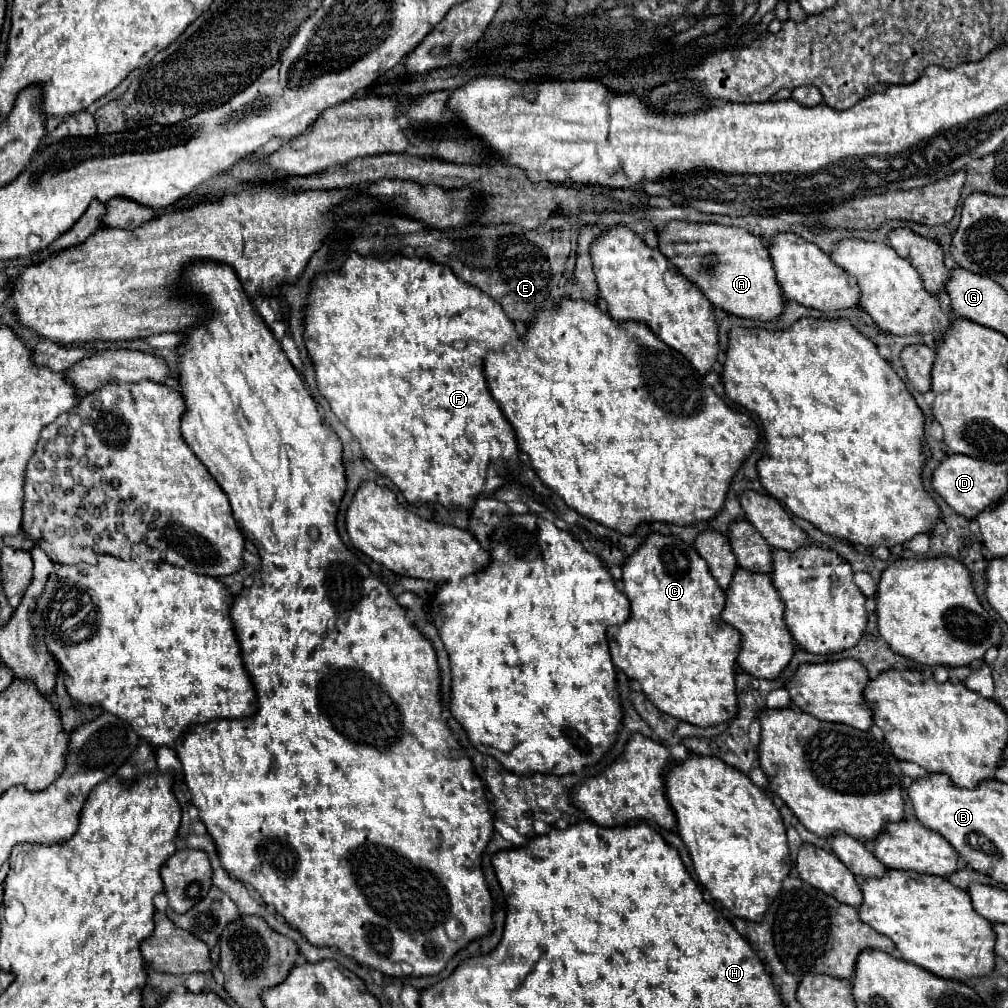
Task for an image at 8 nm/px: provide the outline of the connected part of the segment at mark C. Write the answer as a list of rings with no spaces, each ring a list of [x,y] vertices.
[[[651,534],[643,546],[623,566],[623,592],[631,602],[631,618],[621,626],[607,630],[613,664],[621,668],[631,680],[639,682],[645,696],[669,716],[695,726],[715,726],[729,722],[737,716],[737,692],[735,692],[735,666],[741,650],[741,634],[721,620],[725,608],[725,592],[717,586],[705,560],[699,552],[675,540],[673,536]]]

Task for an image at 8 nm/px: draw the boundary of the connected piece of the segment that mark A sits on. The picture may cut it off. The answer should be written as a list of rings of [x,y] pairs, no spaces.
[[[669,222],[659,232],[659,250],[685,274],[717,308],[751,320],[773,322],[783,314],[785,298],[765,242],[745,228],[721,224]]]

